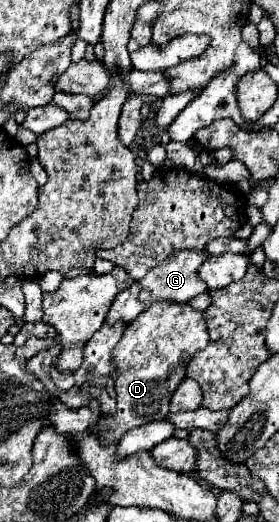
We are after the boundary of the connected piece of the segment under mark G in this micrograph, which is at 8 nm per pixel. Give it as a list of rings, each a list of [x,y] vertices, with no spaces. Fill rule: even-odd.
[[[175,251],[173,255],[169,255],[169,259],[165,259],[161,265],[153,267],[147,271],[147,275],[141,281],[135,281],[129,289],[121,291],[109,313],[105,323],[131,323],[133,319],[137,319],[137,315],[141,315],[141,311],[149,309],[153,303],[157,301],[173,301],[173,303],[185,303],[191,297],[205,293],[207,287],[201,279],[197,279],[197,267],[209,257],[207,251]]]

